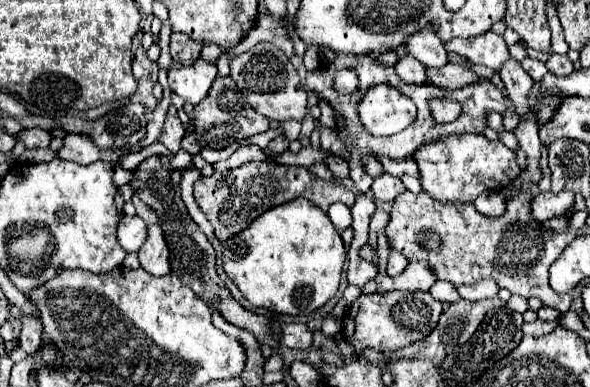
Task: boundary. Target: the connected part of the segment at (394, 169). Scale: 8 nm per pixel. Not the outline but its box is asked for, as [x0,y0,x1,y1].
[383,157,421,179]

